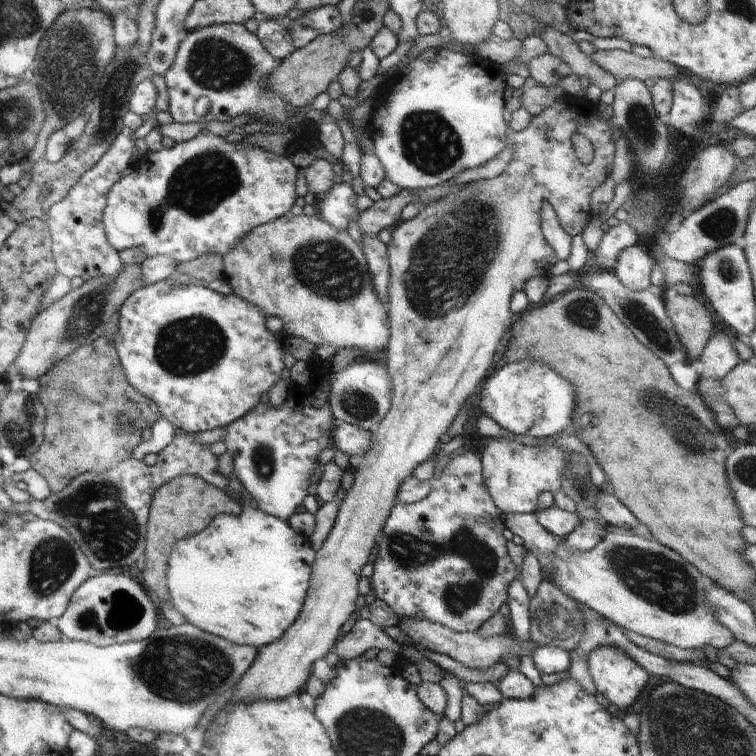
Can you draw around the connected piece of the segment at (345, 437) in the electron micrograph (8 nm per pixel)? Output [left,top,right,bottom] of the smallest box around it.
[332,422,372,456]

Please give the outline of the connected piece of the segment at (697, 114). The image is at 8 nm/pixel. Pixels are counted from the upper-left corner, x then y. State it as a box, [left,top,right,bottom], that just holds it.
[664,78,709,132]

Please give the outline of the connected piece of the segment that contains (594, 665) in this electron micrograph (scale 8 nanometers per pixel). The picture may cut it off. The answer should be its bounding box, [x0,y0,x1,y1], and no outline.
[588,646,651,712]

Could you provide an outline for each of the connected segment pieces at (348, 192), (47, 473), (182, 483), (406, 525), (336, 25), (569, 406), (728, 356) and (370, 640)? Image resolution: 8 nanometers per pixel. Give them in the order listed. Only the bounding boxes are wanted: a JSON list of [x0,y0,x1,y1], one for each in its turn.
[[319,177,358,230],[29,336,163,493],[142,474,244,611],[369,448,519,632],[286,5,343,48],[477,360,576,438],[698,328,740,380],[332,619,401,660]]

